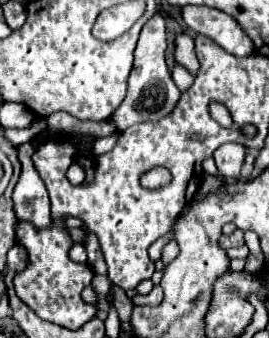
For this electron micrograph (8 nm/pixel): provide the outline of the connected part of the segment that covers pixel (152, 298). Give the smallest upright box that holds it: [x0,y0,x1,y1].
[133,286,163,306]

